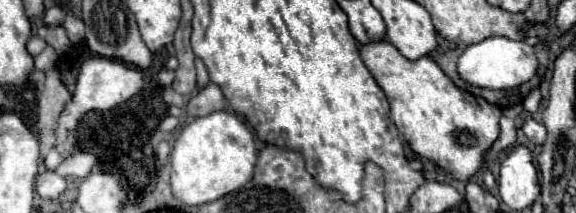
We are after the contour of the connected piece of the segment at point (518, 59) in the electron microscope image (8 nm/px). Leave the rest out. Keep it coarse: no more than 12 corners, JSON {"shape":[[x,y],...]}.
{"shape":[[521,40],[469,46],[457,72],[471,86],[517,88],[537,58]]}

